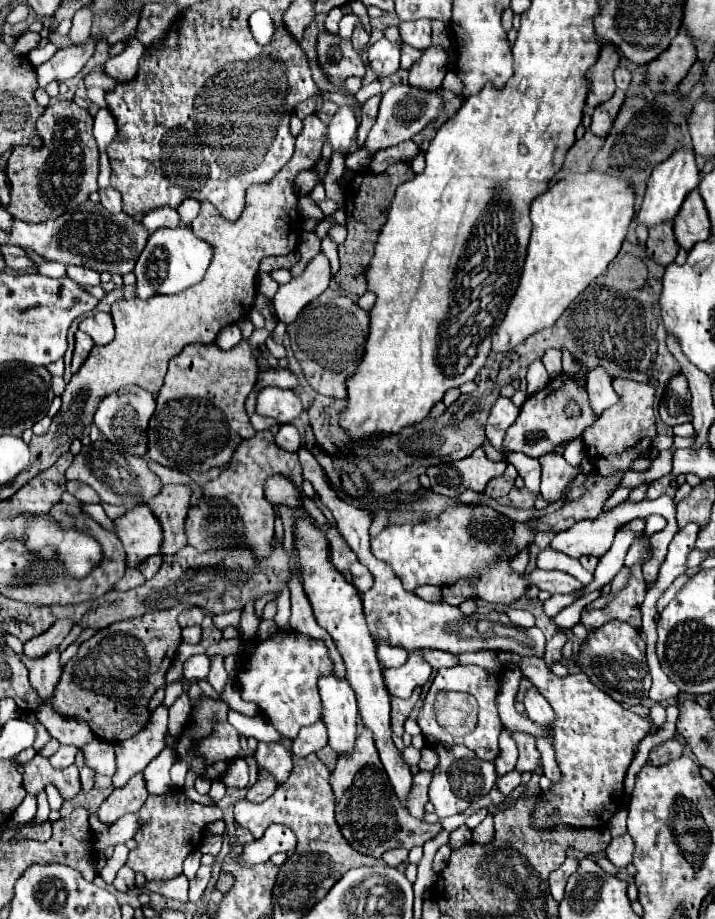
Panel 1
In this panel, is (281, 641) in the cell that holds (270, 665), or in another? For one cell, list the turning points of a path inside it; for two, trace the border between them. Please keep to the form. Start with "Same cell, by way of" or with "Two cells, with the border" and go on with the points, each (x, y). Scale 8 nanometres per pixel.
Same cell, by way of (274, 653)

